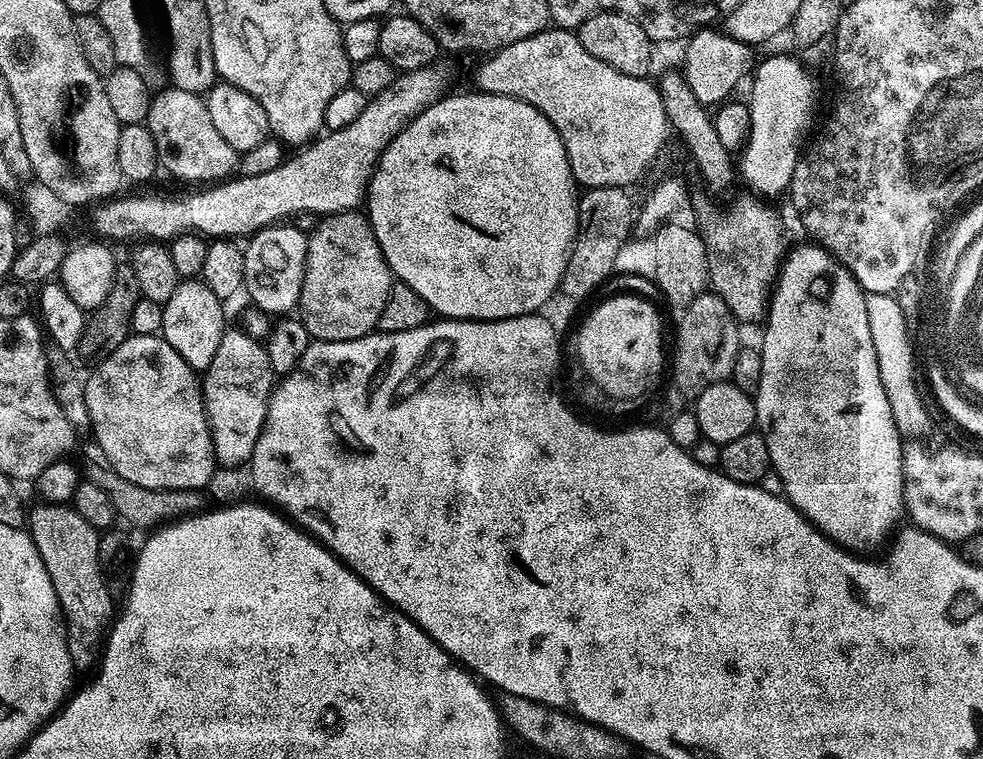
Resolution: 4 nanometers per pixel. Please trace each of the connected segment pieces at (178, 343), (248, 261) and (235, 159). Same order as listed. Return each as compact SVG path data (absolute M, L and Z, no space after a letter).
M184 278L179 281L174 294L162 305L164 313L162 314L162 326L160 332L178 354L190 367L203 370L209 368L218 354L218 346L222 342L222 334L226 330L224 324L225 305L206 286L203 279Z
M291 224L272 225L253 233L245 243L243 256L244 290L249 294L249 300L269 316L286 316L298 307L301 298L302 284L305 278L305 268L308 258L308 239L298 228Z
M175 86L161 87L152 97L146 126L150 134L154 134L160 168L180 180L223 182L241 167L241 153L236 152L214 126L203 95Z

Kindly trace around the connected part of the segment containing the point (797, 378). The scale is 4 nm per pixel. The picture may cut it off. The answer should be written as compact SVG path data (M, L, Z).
M819 246L811 247L812 248L796 248L793 252L791 249L791 251L783 257L782 263L778 268L778 279L775 281L774 291L771 293L766 309L766 319L762 324L762 327L764 327L764 341L762 341L761 344L758 344L758 351L762 358L762 378L758 382L758 390L754 394L756 402L756 428L766 442L766 450L770 450L770 462L772 463L771 469L777 472L778 478L782 478L782 482L784 483L783 495L786 499L788 499L788 501L790 501L790 503L792 503L792 505L794 505L794 507L798 509L807 520L810 520L815 528L819 528L820 531L825 532L836 544L839 544L840 547L849 550L864 550L860 548L872 548L875 544L882 543L884 539L887 541L893 529L901 523L901 521L899 522L900 516L902 520L902 517L905 515L904 479L902 478L902 450L904 449L902 433L896 429L894 414L890 414L890 402L886 402L886 390L882 390L882 378L878 374L878 354L874 354L874 341L870 339L870 321L866 319L866 293L864 289L861 288L860 283L858 283L856 279L854 279L854 277L852 277L852 275L832 257L831 254L824 251L824 249Z

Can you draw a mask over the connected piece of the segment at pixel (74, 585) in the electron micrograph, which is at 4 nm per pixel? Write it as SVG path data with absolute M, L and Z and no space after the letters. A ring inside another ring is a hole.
M44 502L27 509L26 528L32 537L38 554L42 554L42 562L46 566L46 574L50 574L50 582L54 582L54 594L60 599L60 613L64 616L64 626L68 629L68 649L73 665L77 669L91 669L97 663L106 629L114 619L114 604L112 608L112 592L104 581L105 569L98 558L98 542L100 532L78 512L76 507L68 504Z

